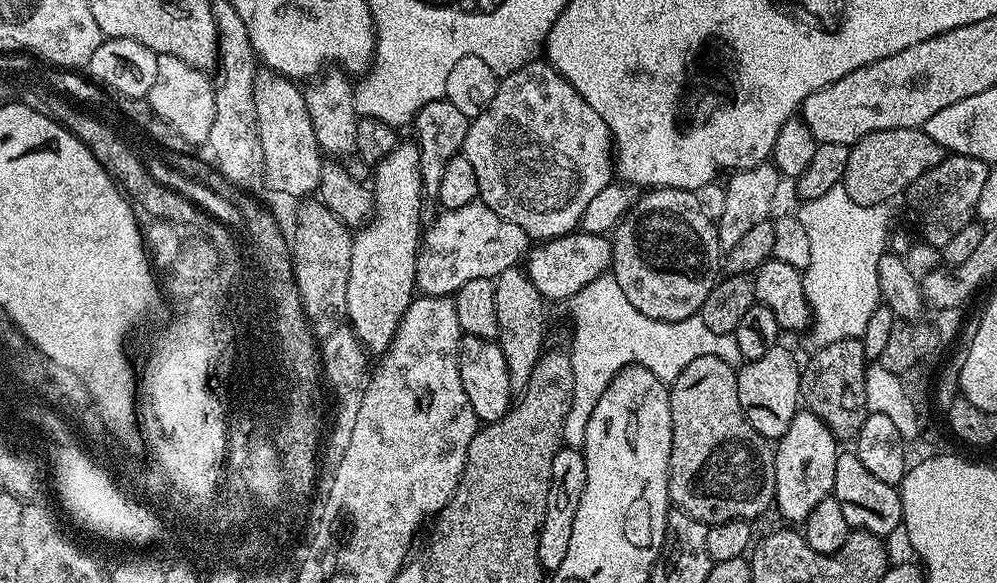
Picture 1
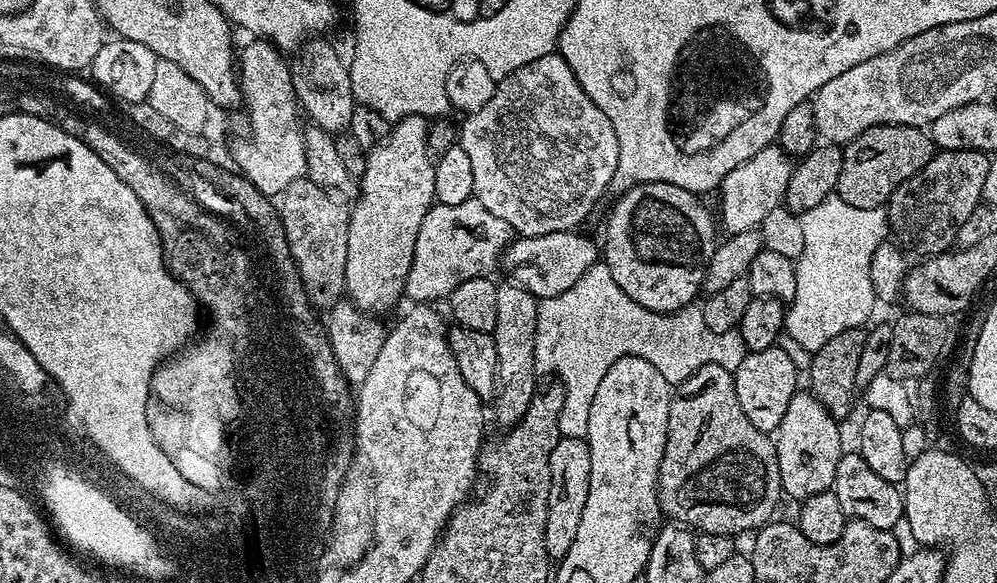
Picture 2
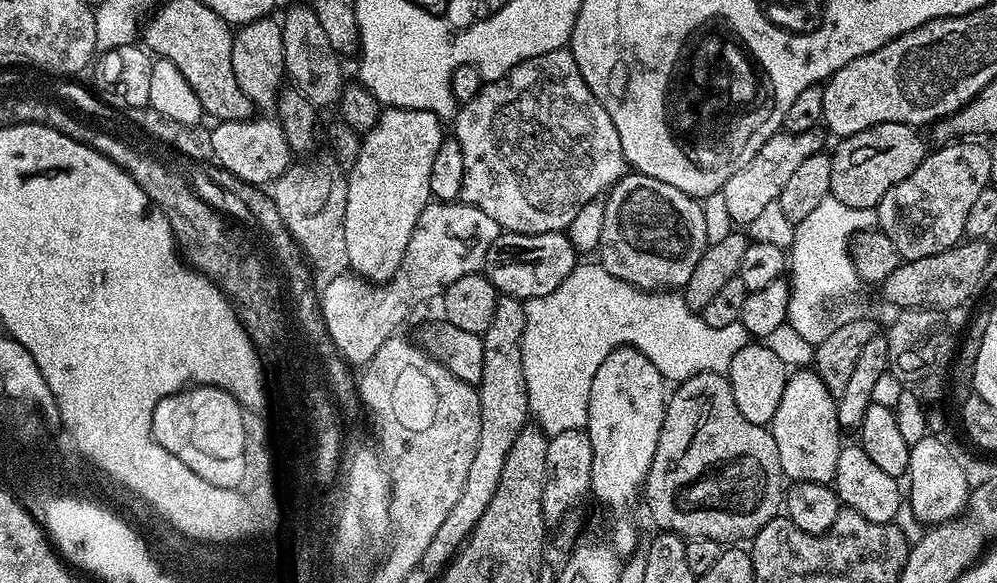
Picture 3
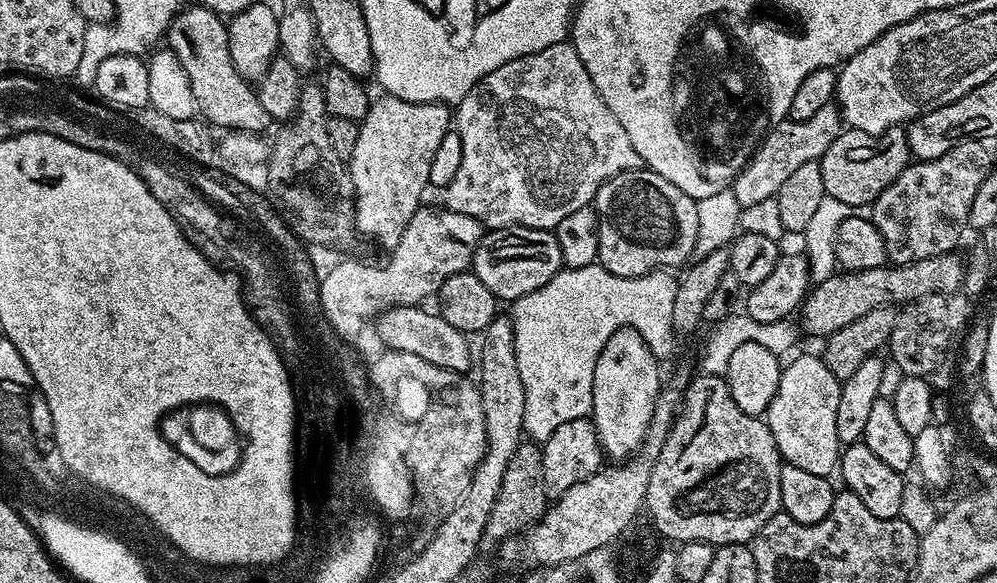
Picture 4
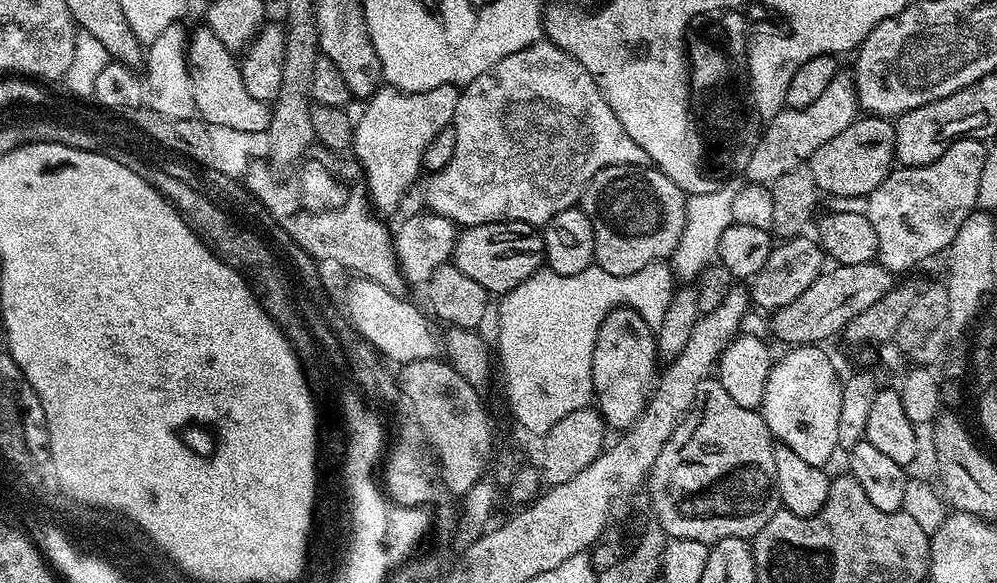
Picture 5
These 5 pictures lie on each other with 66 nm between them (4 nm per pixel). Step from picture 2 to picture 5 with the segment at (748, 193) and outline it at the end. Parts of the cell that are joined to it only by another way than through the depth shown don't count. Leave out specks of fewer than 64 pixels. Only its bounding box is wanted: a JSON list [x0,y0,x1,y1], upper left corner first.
[742,70,857,186]

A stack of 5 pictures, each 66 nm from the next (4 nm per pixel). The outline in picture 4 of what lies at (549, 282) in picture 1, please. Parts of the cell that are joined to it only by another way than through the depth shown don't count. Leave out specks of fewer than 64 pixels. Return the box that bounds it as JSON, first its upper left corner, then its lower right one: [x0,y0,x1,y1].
[470,226,564,302]

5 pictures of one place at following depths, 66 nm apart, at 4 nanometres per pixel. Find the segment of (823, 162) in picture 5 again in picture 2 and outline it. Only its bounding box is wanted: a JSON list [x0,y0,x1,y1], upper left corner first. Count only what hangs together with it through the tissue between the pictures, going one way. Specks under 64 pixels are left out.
[835,124,934,208]

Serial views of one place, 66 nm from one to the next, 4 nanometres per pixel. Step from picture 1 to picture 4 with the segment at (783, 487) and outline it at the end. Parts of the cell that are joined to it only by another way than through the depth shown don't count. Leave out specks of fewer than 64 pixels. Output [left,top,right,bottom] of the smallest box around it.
[766,355,842,477]

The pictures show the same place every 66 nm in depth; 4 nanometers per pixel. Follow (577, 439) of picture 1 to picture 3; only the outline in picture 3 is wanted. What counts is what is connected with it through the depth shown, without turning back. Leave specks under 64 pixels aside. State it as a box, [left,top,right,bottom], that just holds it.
[520,263,750,437]

